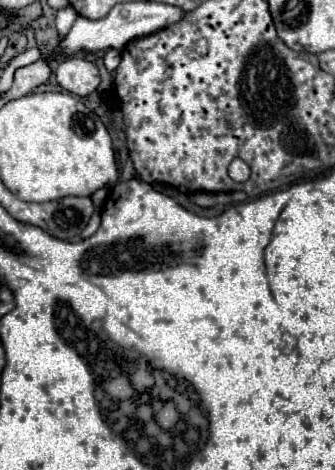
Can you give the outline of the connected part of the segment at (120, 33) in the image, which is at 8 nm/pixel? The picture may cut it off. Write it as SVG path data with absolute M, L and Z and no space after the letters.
M160 2L116 4L110 10L110 14L106 18L100 18L100 20L90 20L90 18L78 16L74 26L70 28L70 32L60 38L60 50L62 50L64 56L72 56L80 50L88 50L88 52L98 52L98 50L108 50L108 48L122 50L130 40L140 38L140 36L148 36L152 32L158 32L158 30L178 22L182 16L184 16L184 12L180 8L170 6L170 4L160 4Z

